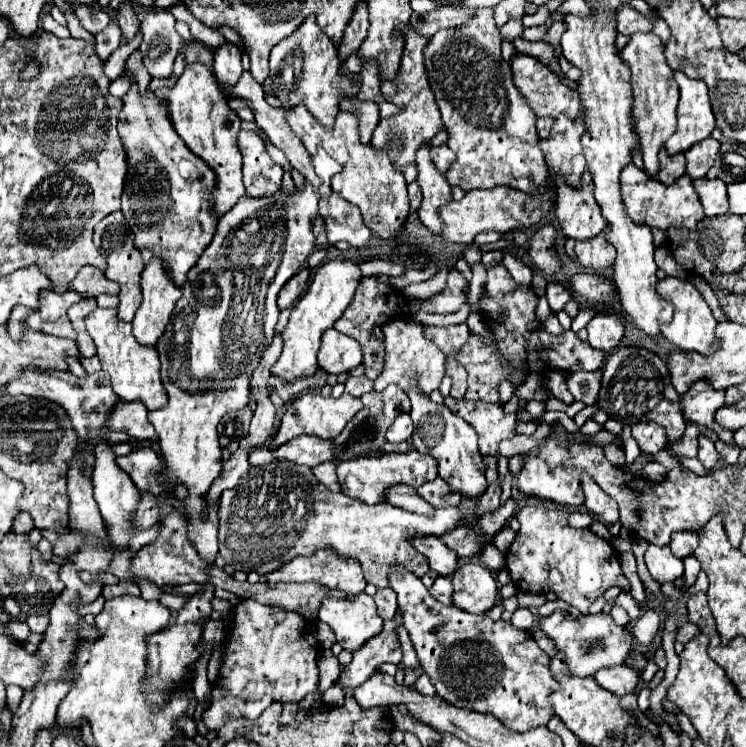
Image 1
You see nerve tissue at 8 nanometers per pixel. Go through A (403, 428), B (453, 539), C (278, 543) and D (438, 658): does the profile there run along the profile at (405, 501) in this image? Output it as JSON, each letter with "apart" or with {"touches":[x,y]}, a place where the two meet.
{"A":"apart","B":"apart","C":{"touches":[409,511]},"D":"apart"}

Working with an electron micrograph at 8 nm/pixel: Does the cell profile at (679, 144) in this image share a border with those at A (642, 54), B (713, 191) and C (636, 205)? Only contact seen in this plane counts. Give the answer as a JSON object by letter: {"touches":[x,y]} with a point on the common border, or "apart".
{"A":{"touches":[675,110]},"B":"apart","C":"apart"}

